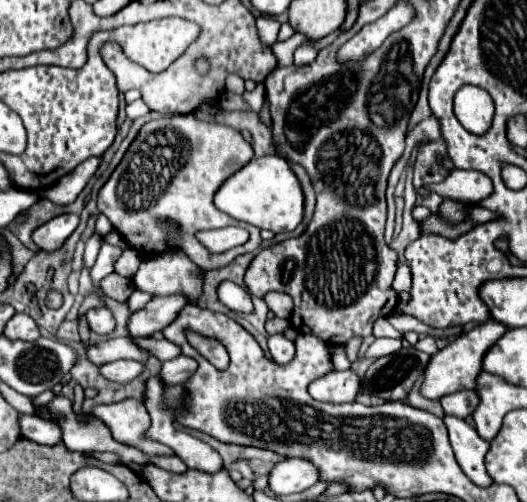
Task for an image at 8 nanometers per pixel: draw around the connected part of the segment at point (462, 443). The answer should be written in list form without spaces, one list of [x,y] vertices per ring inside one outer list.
[[[446,414],[442,420],[448,428],[450,444],[454,448],[456,460],[464,468],[466,476],[478,486],[490,486],[492,480],[490,480],[490,476],[486,476],[486,468],[484,468],[484,456],[490,448],[488,442],[484,438],[480,438],[476,428],[472,428],[462,418]]]

